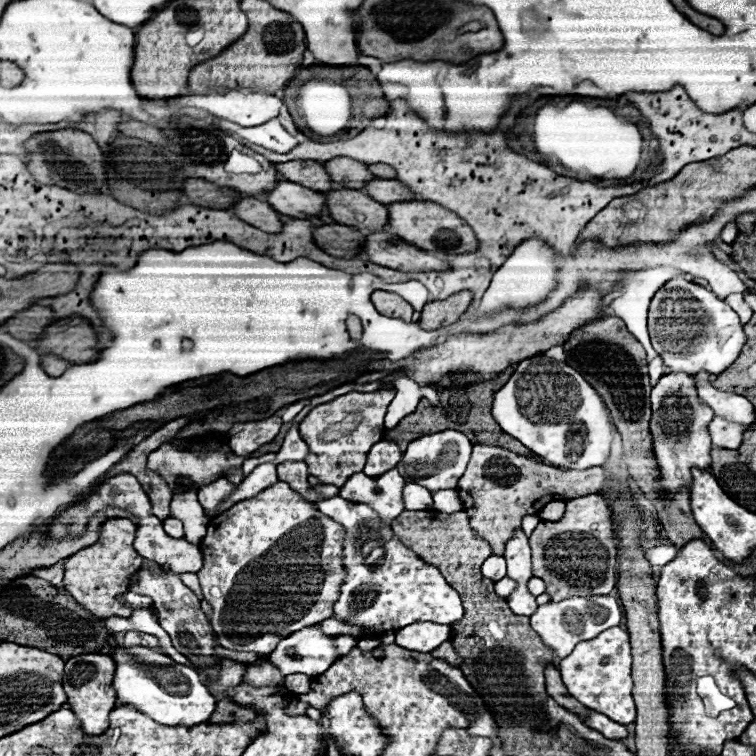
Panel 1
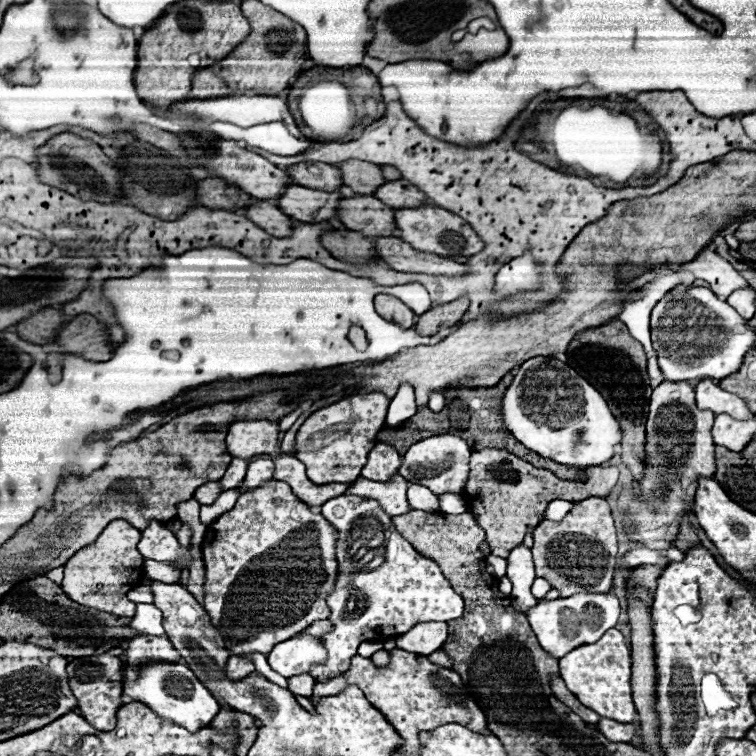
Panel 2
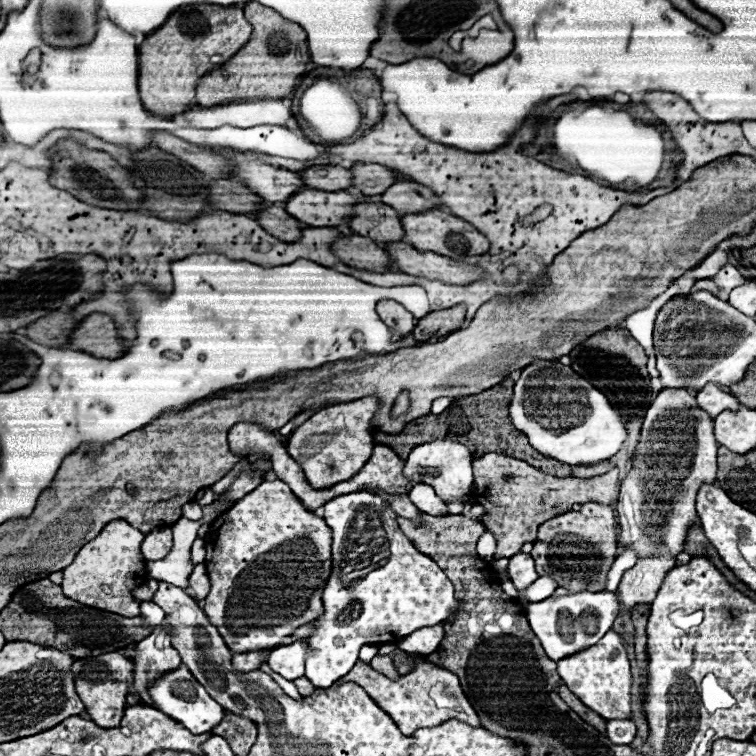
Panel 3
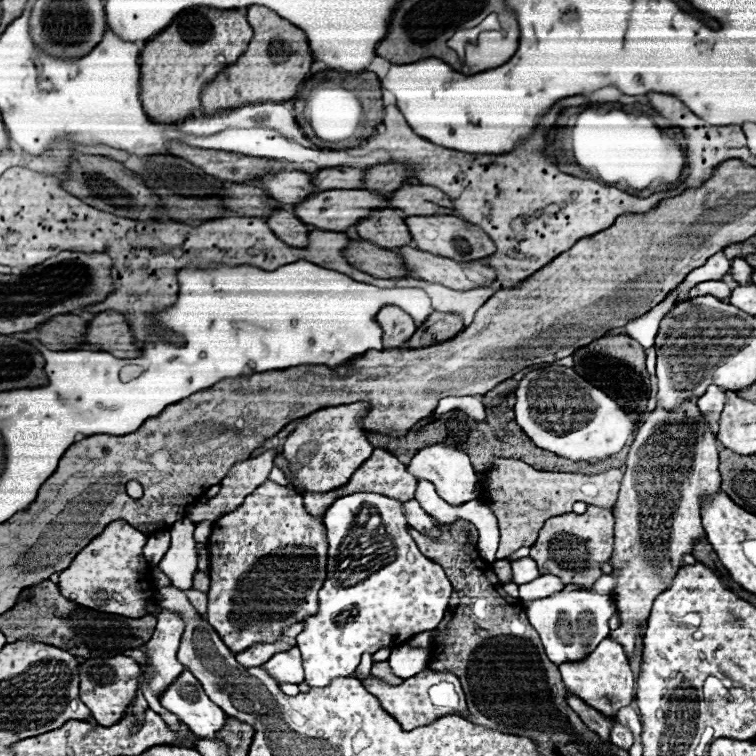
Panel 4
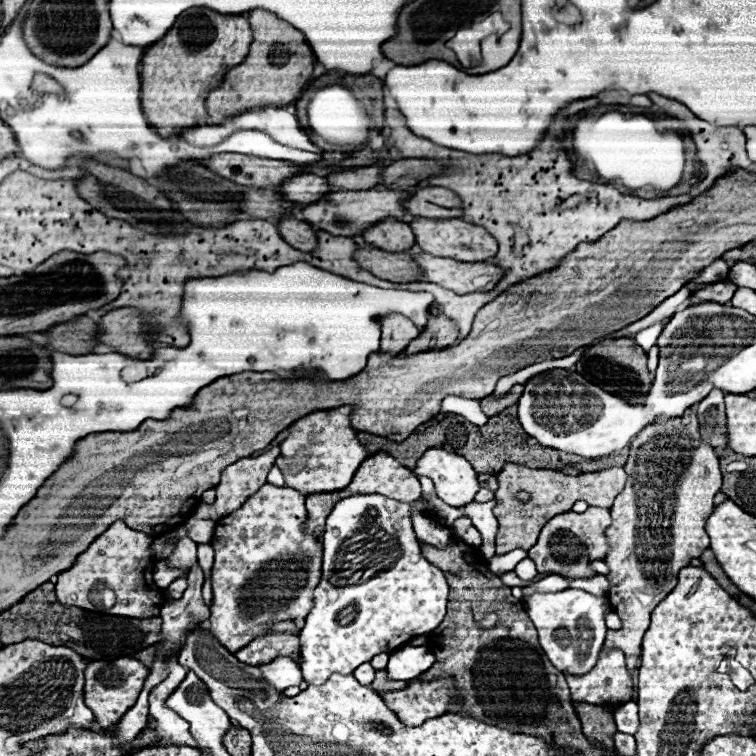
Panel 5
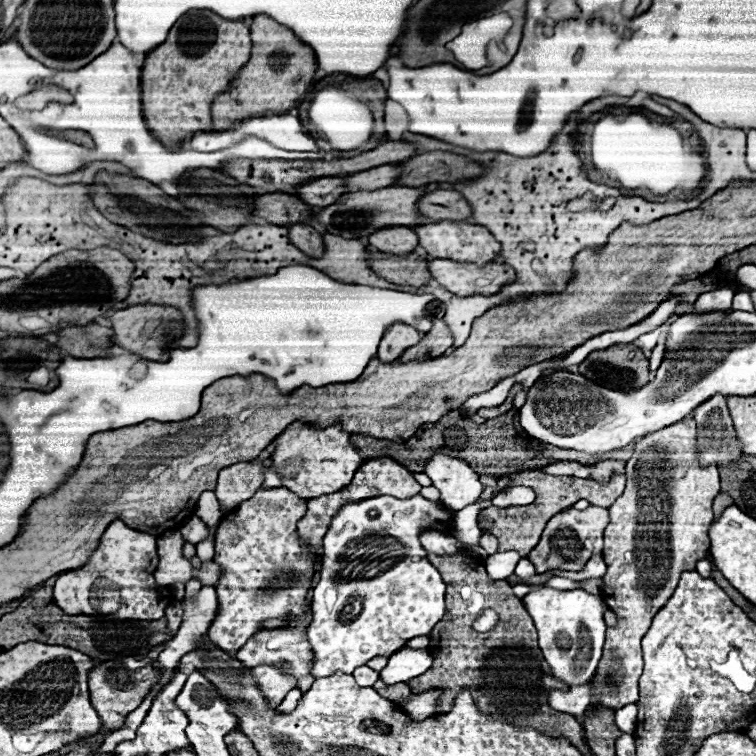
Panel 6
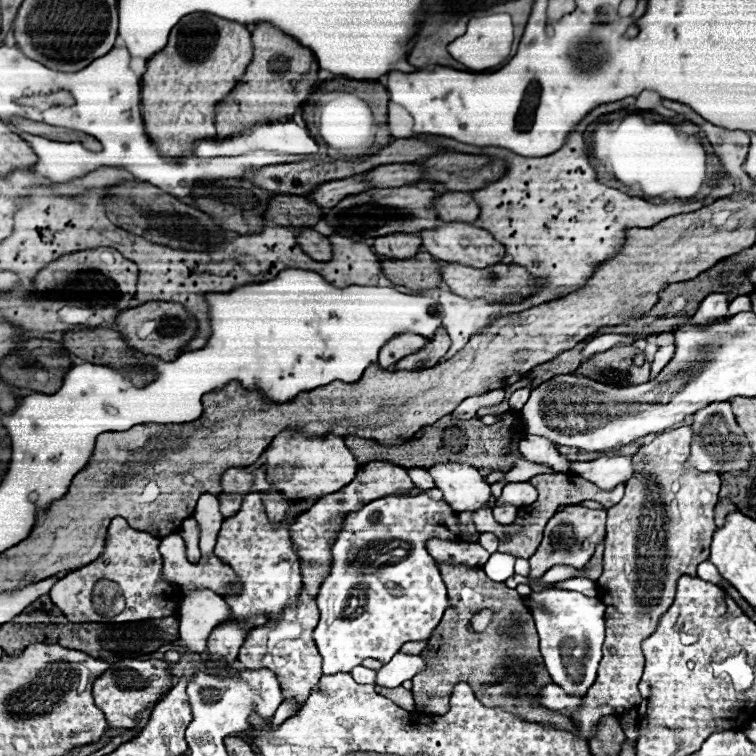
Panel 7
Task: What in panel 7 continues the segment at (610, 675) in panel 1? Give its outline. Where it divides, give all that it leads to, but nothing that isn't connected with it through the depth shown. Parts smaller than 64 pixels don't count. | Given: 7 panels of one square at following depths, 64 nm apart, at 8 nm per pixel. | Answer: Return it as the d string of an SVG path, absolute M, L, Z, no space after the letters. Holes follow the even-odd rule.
M548 684L542 692L540 692L540 702L542 706L550 708L550 710L570 710L570 714L576 714L584 702L582 696L572 696L572 694L566 694L560 686L556 684Z

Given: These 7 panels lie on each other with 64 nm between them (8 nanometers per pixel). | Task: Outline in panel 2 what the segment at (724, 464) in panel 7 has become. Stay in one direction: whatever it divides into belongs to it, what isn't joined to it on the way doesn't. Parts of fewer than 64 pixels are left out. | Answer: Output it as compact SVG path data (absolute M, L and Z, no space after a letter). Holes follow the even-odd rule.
M700 380L696 384L696 404L702 410L712 410L714 414L730 414L732 418L754 416L742 398L722 390L712 380Z

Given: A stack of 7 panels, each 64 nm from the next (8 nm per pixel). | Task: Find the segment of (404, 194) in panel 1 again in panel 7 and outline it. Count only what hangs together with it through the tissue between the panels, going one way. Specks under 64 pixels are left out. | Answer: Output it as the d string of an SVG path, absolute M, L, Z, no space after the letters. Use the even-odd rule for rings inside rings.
M446 192L434 198L434 210L442 222L474 222L478 204L466 192Z

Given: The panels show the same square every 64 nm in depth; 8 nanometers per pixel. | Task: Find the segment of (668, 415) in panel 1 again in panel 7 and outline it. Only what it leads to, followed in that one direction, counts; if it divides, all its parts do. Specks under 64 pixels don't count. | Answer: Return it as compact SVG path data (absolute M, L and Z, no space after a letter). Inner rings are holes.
M680 426L680 428L674 428L674 430L668 430L668 432L662 432L662 434L656 434L652 442L648 444L642 444L638 448L638 452L632 456L632 466L634 466L634 474L630 478L630 482L626 482L626 494L624 498L608 508L608 526L606 526L606 544L604 544L604 572L602 576L596 580L596 588L598 588L598 596L600 600L606 604L606 614L610 616L606 620L606 642L604 642L604 654L602 654L602 660L600 660L600 666L598 666L598 678L594 682L594 686L588 690L586 694L586 700L580 708L578 714L572 716L574 724L578 726L580 734L584 738L590 738L598 720L602 716L620 716L622 712L630 710L630 708L636 708L642 700L640 692L638 692L638 682L642 678L642 670L644 670L644 654L642 654L642 642L650 636L650 632L656 630L656 624L660 620L660 616L668 610L670 602L674 600L674 594L676 594L676 582L680 576L684 574L690 574L690 576L696 576L696 566L704 560L708 560L708 554L710 554L710 542L712 542L712 534L716 530L716 524L714 524L714 504L718 502L718 490L720 490L720 478L716 472L700 472L700 470L694 470L694 468L684 468L684 462L690 458L690 444L692 444L692 426Z

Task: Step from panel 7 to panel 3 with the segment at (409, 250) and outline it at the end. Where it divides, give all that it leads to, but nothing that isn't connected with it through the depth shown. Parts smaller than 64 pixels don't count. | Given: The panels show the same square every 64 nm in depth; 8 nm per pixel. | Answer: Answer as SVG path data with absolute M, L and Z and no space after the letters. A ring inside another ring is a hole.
M360 202L348 220L356 234L370 236L378 244L398 242L404 238L400 214L382 202Z

